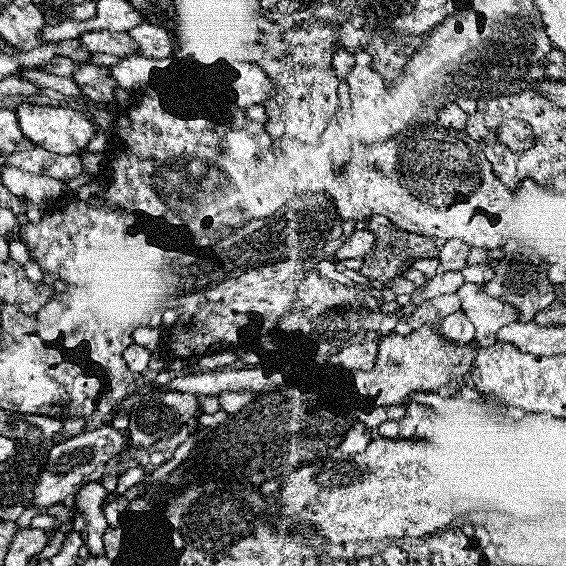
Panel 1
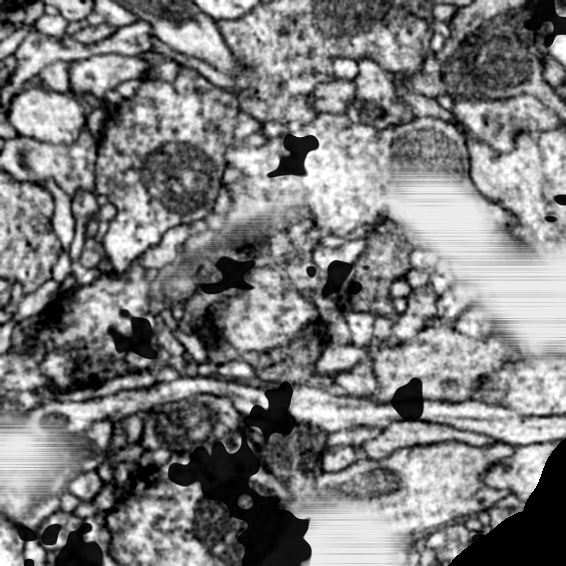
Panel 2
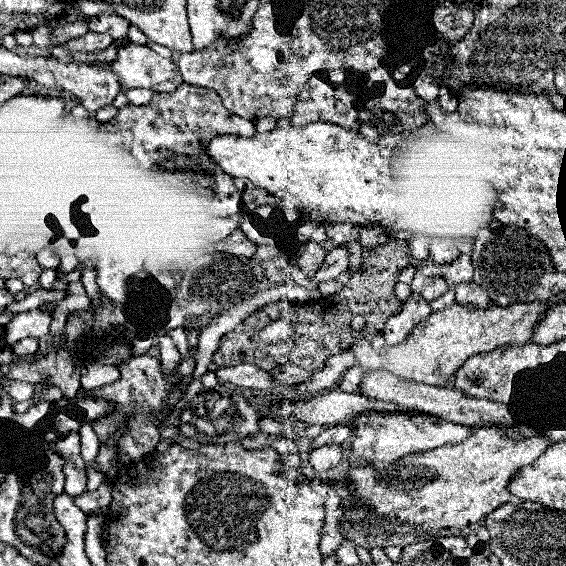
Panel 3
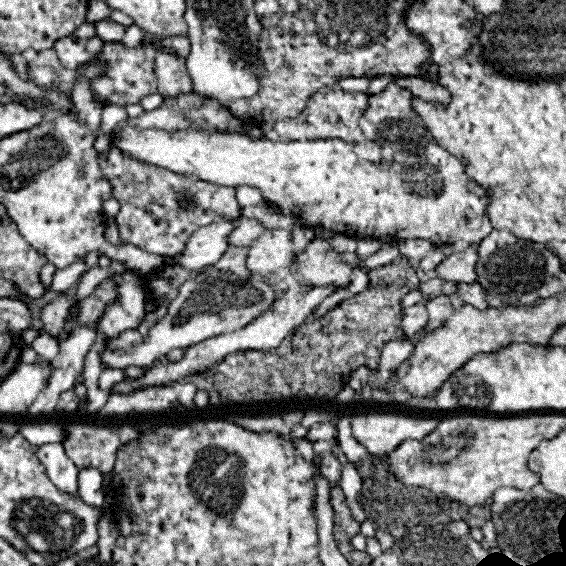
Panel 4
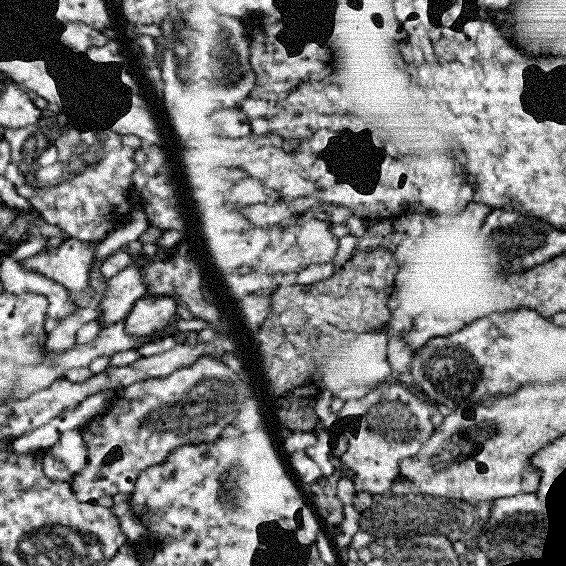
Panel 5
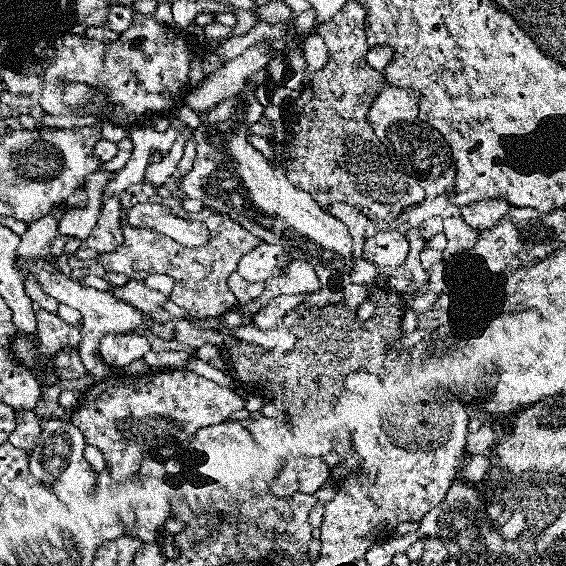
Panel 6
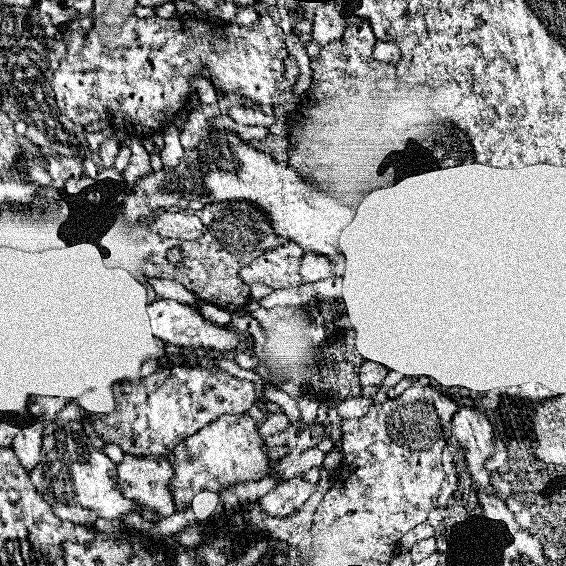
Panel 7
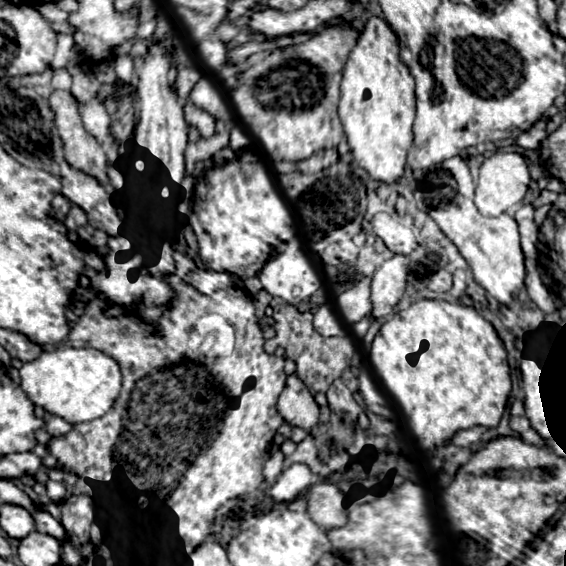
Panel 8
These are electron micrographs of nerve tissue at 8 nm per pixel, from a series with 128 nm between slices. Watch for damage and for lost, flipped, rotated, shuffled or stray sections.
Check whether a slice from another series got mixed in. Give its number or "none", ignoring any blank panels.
8

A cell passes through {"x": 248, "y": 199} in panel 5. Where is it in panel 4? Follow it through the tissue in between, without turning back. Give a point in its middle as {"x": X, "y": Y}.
{"x": 206, "y": 248}

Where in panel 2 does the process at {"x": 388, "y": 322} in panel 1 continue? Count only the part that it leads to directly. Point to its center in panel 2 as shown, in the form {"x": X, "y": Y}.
{"x": 337, "y": 358}

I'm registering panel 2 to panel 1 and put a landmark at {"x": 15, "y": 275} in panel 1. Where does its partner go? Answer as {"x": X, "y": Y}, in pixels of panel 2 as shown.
{"x": 29, "y": 254}

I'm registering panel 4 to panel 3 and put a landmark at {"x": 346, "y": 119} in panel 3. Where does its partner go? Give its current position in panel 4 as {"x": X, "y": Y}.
{"x": 346, "y": 128}

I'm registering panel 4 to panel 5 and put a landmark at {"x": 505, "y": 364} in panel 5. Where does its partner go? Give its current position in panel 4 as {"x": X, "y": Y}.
{"x": 519, "y": 382}

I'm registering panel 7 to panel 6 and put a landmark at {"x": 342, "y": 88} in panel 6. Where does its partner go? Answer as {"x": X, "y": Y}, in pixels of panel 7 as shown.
{"x": 350, "y": 93}

